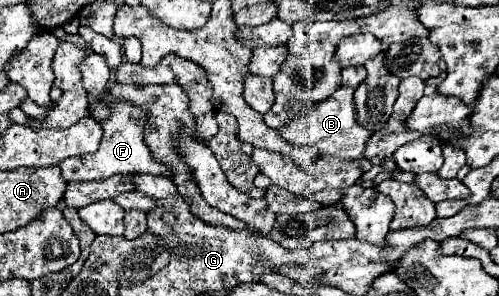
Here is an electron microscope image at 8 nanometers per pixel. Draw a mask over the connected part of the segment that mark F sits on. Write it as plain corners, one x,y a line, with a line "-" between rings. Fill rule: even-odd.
115,103
115,107
111,107
111,119
101,123
103,127
103,139
101,145
97,149
97,153
93,155
79,155
79,157
69,157
65,159
59,167
63,173
63,179
69,181
93,181
93,179
107,179
111,175
135,175
135,173
149,173
149,175
163,175
163,177
171,177
167,175
167,171
163,171
163,167
159,167
159,163
155,163
155,159
151,159
151,151
147,151
147,145
143,143
143,127
139,127
139,111
135,111
135,107
127,107
127,103

